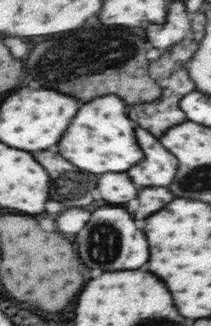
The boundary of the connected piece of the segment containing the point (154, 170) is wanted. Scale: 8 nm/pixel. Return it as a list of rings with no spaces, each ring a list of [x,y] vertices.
[[[137,128],[137,140],[145,148],[145,164],[137,164],[133,172],[127,172],[137,186],[167,186],[177,170],[177,160],[145,130]]]

